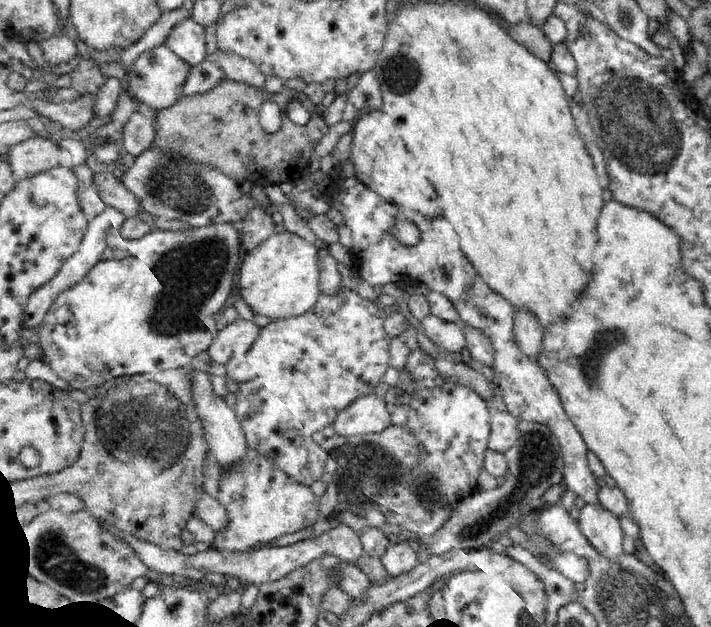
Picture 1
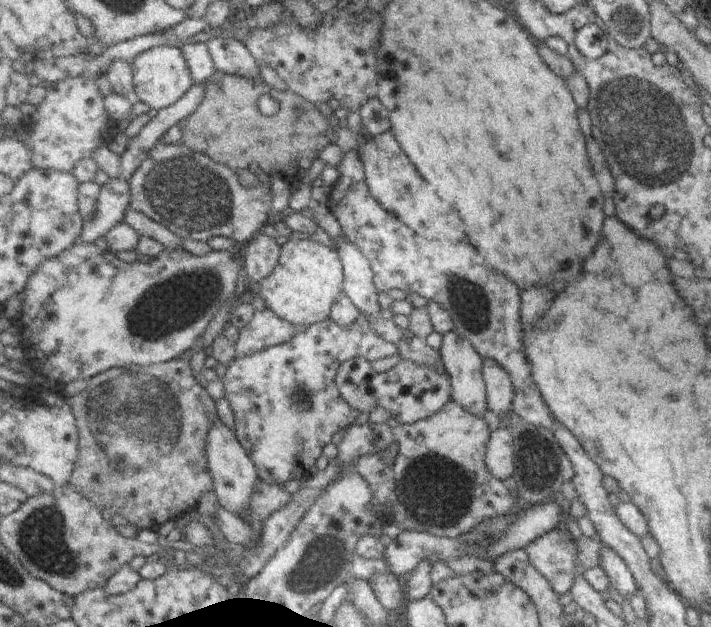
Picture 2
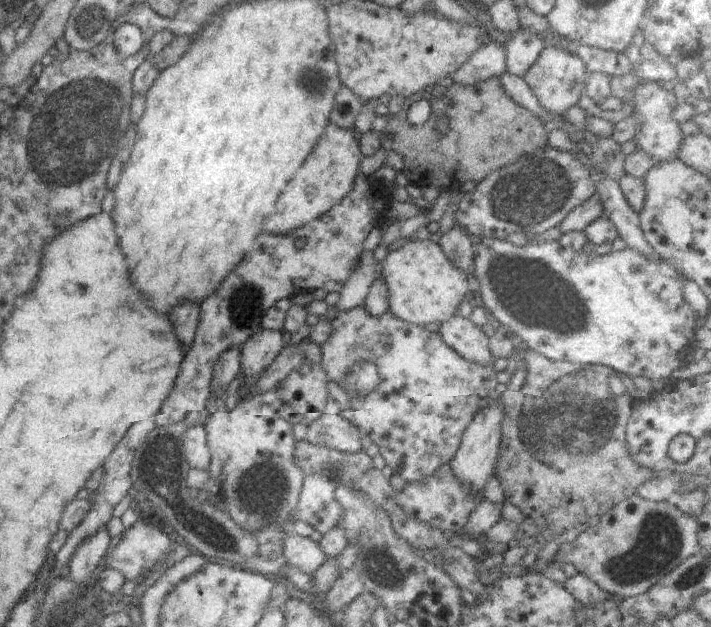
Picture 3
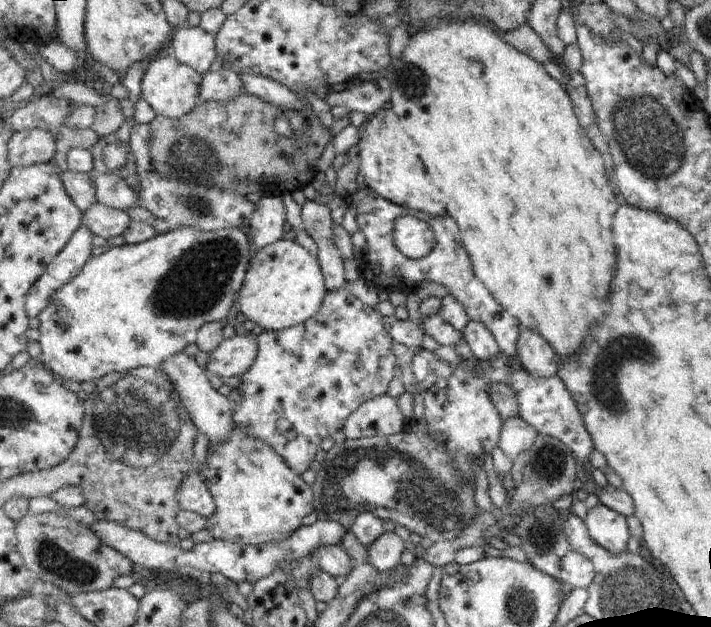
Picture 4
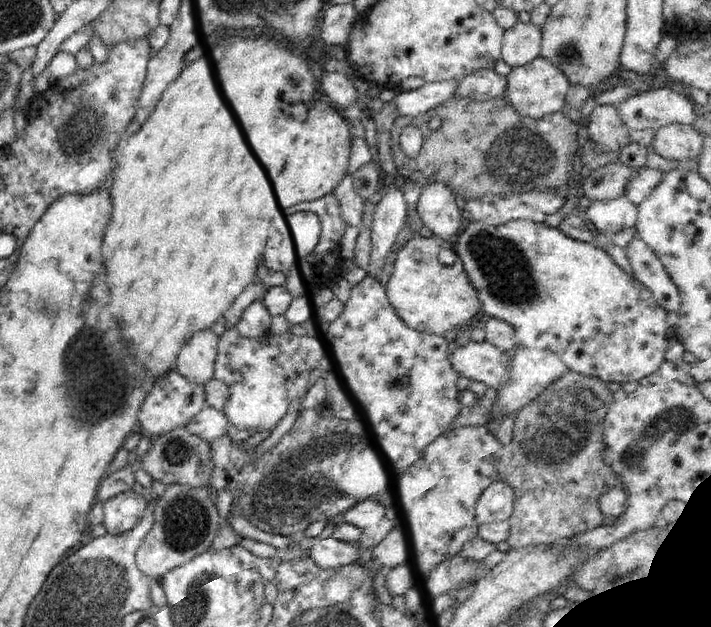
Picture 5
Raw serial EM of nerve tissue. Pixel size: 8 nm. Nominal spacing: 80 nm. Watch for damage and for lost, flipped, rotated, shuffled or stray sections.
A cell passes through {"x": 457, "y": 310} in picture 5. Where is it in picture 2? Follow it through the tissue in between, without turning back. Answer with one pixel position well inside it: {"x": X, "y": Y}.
{"x": 303, "y": 290}

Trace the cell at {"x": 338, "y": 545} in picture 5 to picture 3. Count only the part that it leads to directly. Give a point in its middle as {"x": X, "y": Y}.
{"x": 301, "y": 552}

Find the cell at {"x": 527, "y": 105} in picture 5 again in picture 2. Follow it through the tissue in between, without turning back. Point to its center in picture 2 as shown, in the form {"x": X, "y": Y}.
{"x": 163, "y": 76}

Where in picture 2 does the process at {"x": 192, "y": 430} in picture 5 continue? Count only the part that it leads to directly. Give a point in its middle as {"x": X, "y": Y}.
{"x": 501, "y": 449}

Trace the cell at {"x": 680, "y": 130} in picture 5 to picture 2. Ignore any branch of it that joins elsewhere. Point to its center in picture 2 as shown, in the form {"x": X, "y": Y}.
{"x": 12, "y": 157}

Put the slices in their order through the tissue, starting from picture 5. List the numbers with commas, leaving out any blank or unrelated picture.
5, 4, 1, 3, 2

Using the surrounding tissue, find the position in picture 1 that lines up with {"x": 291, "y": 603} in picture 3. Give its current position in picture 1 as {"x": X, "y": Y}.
{"x": 418, "y": 610}

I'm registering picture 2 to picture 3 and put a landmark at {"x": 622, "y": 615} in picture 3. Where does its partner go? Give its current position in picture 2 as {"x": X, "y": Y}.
{"x": 79, "y": 614}

